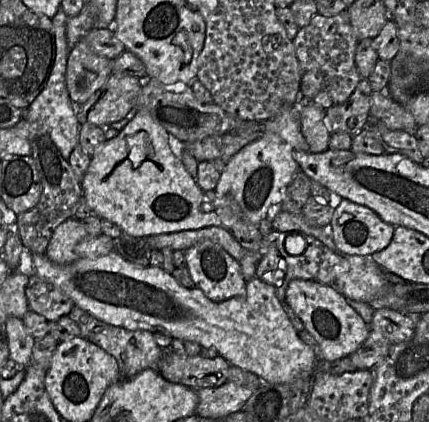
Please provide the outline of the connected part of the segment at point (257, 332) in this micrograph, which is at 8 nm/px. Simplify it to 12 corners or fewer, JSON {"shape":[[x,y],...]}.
{"shape":[[111,251],[33,274],[108,324],[215,348],[269,384],[310,371],[276,289],[222,302]]}

